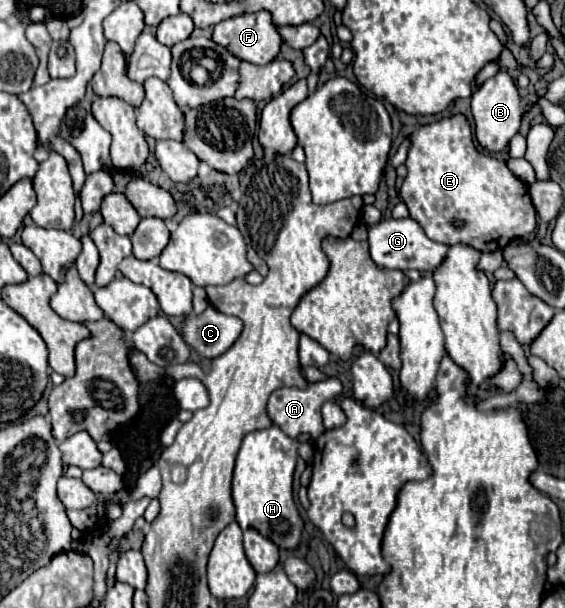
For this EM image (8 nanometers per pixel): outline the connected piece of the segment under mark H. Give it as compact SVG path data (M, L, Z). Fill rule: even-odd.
M277 425L245 435L233 475L233 501L237 523L243 531L249 527L259 529L259 533L271 537L281 549L293 549L299 545L303 521L295 507L291 485L298 456L310 464L314 451L312 444L287 437Z

